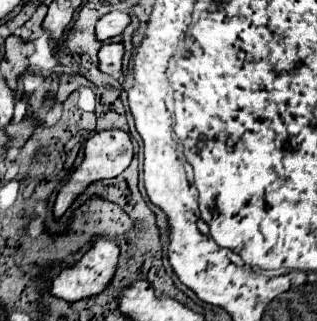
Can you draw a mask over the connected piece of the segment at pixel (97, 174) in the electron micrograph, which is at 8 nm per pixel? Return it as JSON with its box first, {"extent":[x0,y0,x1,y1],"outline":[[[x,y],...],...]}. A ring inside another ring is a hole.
{"extent":[53,129,133,219],"outline":[[[107,129],[107,131],[101,131],[101,133],[95,133],[91,135],[87,141],[85,141],[85,157],[81,161],[79,167],[75,167],[71,171],[71,175],[67,177],[65,185],[59,189],[57,193],[57,199],[55,199],[55,205],[53,205],[53,217],[59,219],[65,215],[65,211],[73,205],[73,201],[95,181],[101,181],[101,179],[113,179],[117,175],[121,175],[129,163],[133,159],[133,145],[131,145],[131,139],[125,131],[121,129]]]}

